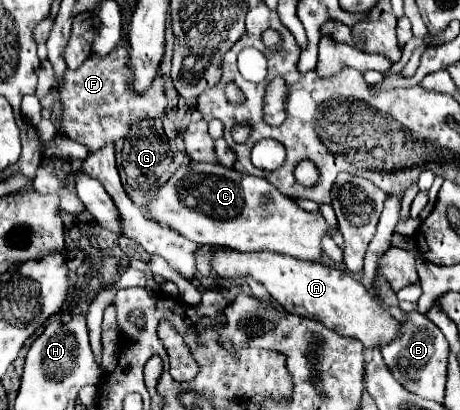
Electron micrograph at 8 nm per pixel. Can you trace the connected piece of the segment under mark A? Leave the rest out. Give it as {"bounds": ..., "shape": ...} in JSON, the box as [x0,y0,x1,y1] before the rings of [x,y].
{"bounds":[210,248,400,348],"shape":[[[210,248],[212,270],[224,280],[254,278],[274,300],[278,300],[290,314],[320,320],[340,336],[354,336],[366,348],[392,342],[400,324],[382,308],[382,304],[366,292],[366,288],[348,272],[326,266],[322,262],[294,260],[294,256],[278,252],[232,252],[232,248]]]}

